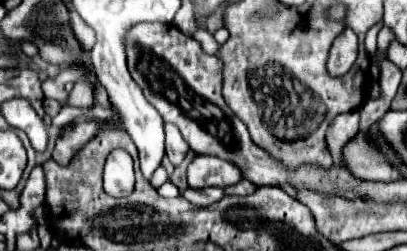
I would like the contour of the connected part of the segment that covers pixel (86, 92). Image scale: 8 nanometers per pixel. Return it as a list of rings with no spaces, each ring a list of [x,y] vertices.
[[[76,82],[76,86],[72,88],[70,96],[60,102],[62,106],[78,106],[78,108],[88,108],[88,104],[94,102],[94,96],[92,96],[92,90],[86,82]]]

